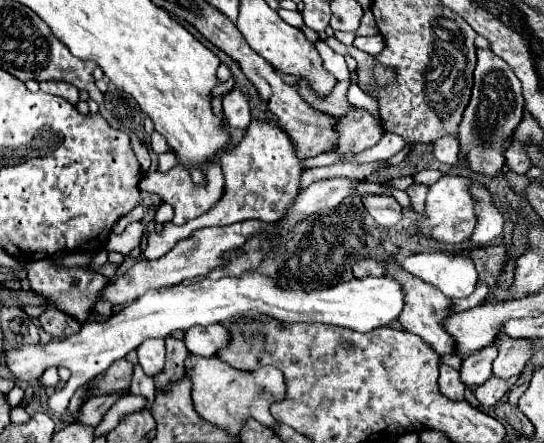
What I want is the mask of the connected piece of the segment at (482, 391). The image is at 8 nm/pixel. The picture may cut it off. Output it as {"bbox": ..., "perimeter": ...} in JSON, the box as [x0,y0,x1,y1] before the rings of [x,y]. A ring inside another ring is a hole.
{"bbox":[475,377,519,407],"perimeter":[[[491,377],[489,381],[485,381],[483,385],[479,385],[475,389],[475,397],[483,407],[491,407],[497,405],[501,401],[501,397],[515,385],[519,377],[511,377],[511,379],[499,379],[499,377]]]}

